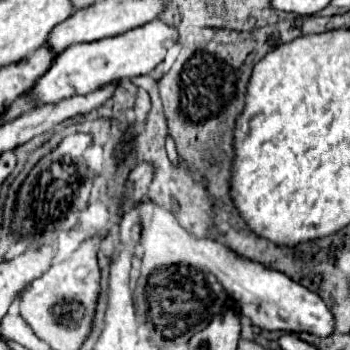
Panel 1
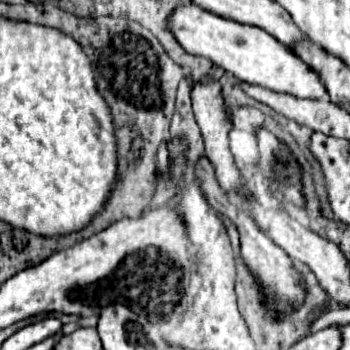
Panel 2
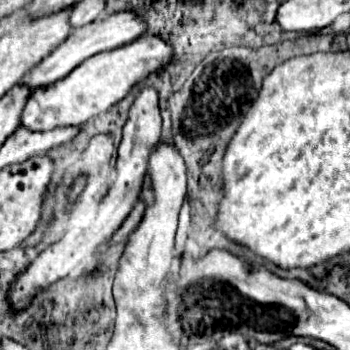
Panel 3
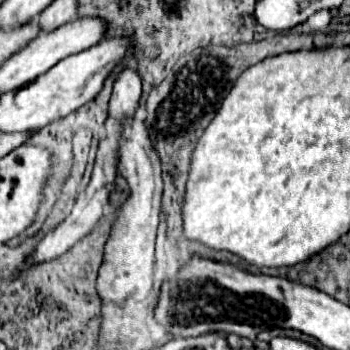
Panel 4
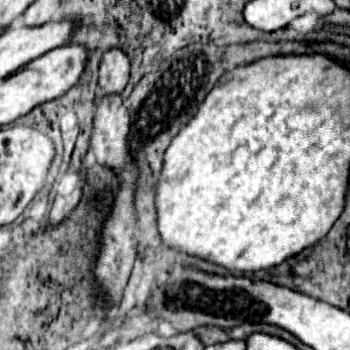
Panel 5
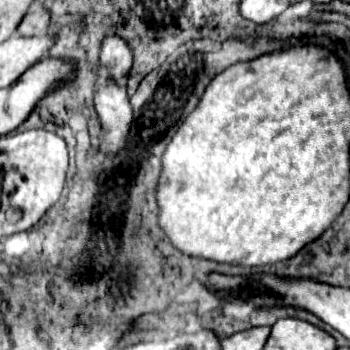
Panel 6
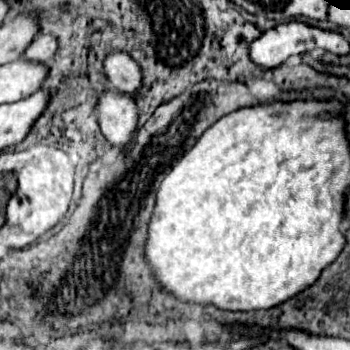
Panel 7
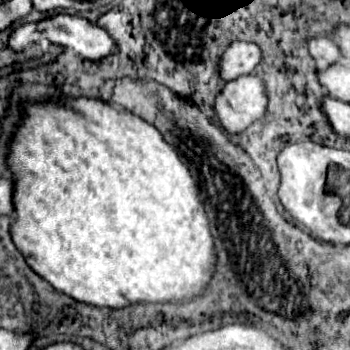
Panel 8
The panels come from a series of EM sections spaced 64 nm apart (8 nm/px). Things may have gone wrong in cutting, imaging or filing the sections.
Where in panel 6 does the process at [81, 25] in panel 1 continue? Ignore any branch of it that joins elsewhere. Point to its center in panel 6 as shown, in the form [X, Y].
[1, 67]

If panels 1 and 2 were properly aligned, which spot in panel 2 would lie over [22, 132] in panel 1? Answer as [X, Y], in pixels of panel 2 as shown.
[310, 113]

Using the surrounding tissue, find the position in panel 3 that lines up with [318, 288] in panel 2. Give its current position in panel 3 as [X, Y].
[34, 313]

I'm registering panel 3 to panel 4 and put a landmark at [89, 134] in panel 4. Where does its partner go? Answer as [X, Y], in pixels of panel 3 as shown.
[109, 140]

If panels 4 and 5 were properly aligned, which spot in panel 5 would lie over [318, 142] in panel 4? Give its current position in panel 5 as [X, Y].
[304, 140]

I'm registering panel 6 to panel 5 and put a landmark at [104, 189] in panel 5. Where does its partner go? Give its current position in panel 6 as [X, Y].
[117, 187]

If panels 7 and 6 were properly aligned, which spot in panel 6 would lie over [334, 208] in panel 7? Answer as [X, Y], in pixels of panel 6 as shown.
[331, 163]

